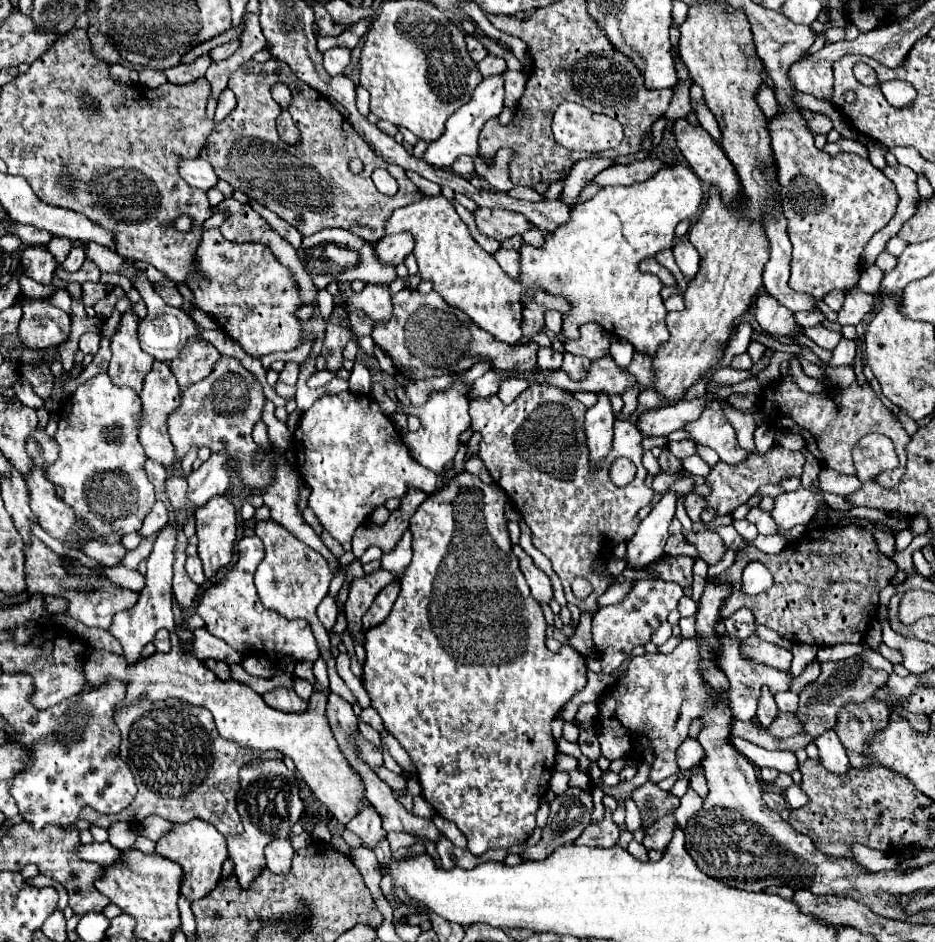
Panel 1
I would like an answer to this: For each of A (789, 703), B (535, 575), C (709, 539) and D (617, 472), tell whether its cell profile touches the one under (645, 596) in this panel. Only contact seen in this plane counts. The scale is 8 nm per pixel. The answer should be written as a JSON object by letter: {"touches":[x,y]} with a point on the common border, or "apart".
{"A":"apart","B":"apart","C":"apart","D":"apart"}

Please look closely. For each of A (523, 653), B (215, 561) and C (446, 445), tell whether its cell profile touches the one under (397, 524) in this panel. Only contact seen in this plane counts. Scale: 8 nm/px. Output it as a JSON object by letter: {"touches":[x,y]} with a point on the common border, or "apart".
{"A":{"touches":[415,511]},"B":"apart","C":"apart"}

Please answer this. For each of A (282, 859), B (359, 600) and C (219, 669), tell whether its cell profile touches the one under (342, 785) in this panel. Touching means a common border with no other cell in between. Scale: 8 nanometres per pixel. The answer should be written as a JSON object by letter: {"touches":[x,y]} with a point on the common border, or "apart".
{"A":"apart","B":"apart","C":{"touches":[214,673]}}

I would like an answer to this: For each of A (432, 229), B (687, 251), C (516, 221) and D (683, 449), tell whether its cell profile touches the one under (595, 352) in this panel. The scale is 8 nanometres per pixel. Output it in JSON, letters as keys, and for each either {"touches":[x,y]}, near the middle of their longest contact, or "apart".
{"A":{"touches":[579,329]},"B":"apart","C":"apart","D":"apart"}

